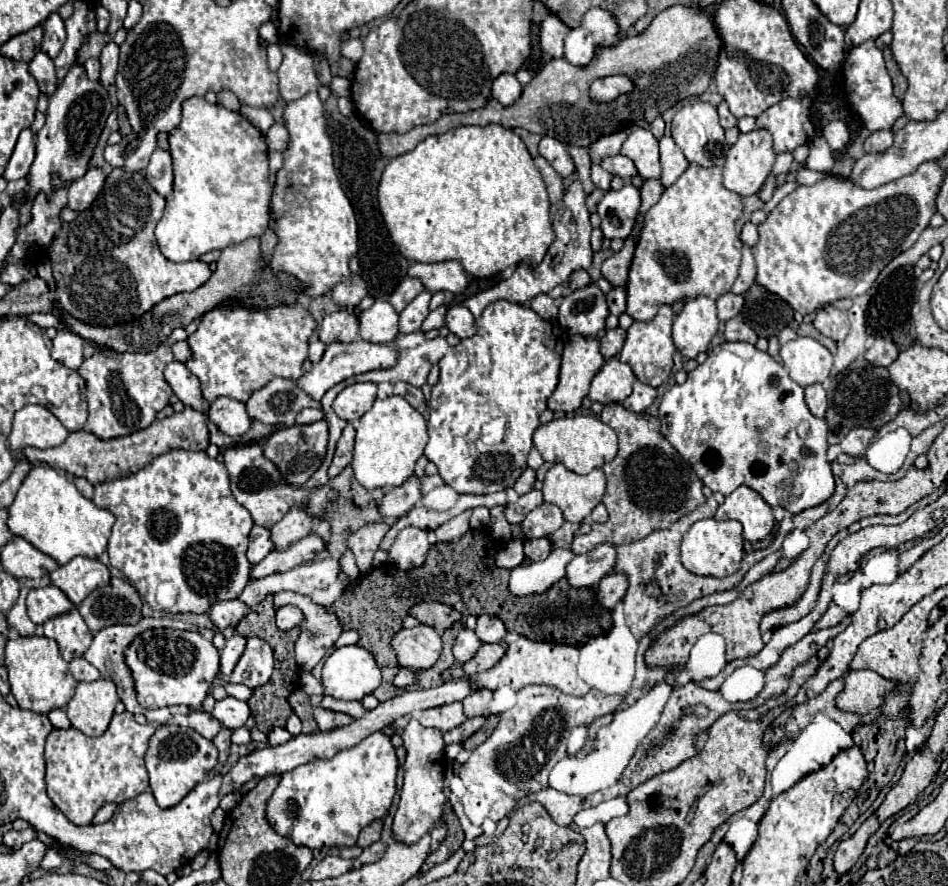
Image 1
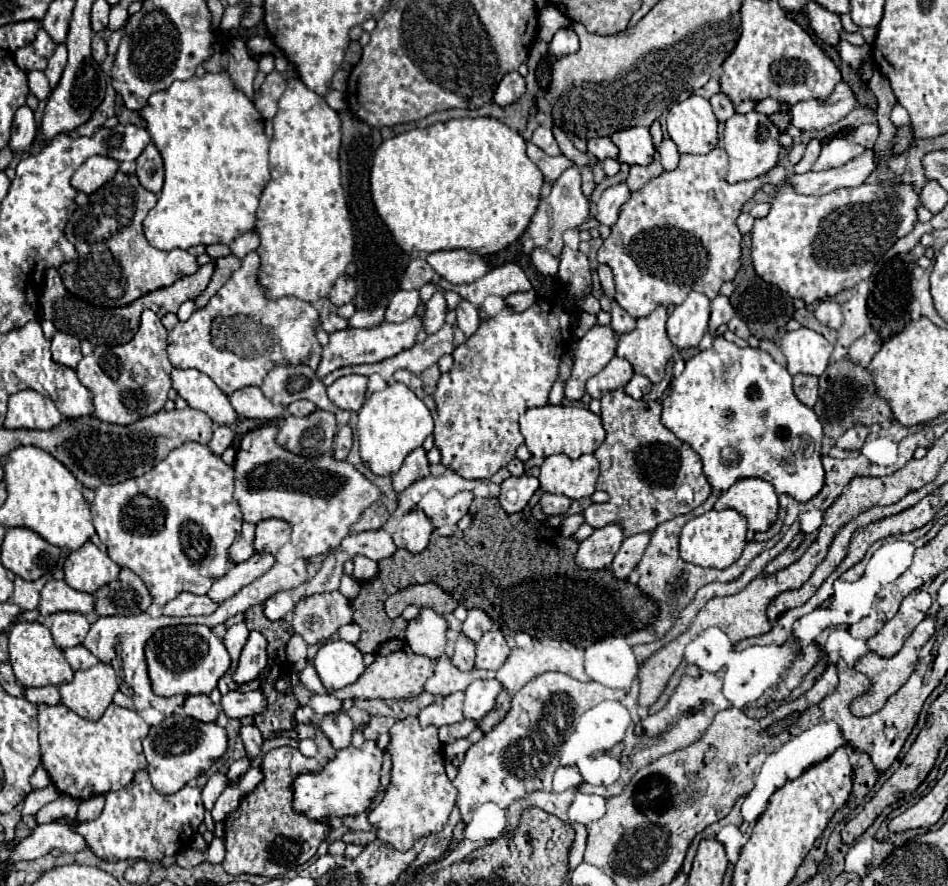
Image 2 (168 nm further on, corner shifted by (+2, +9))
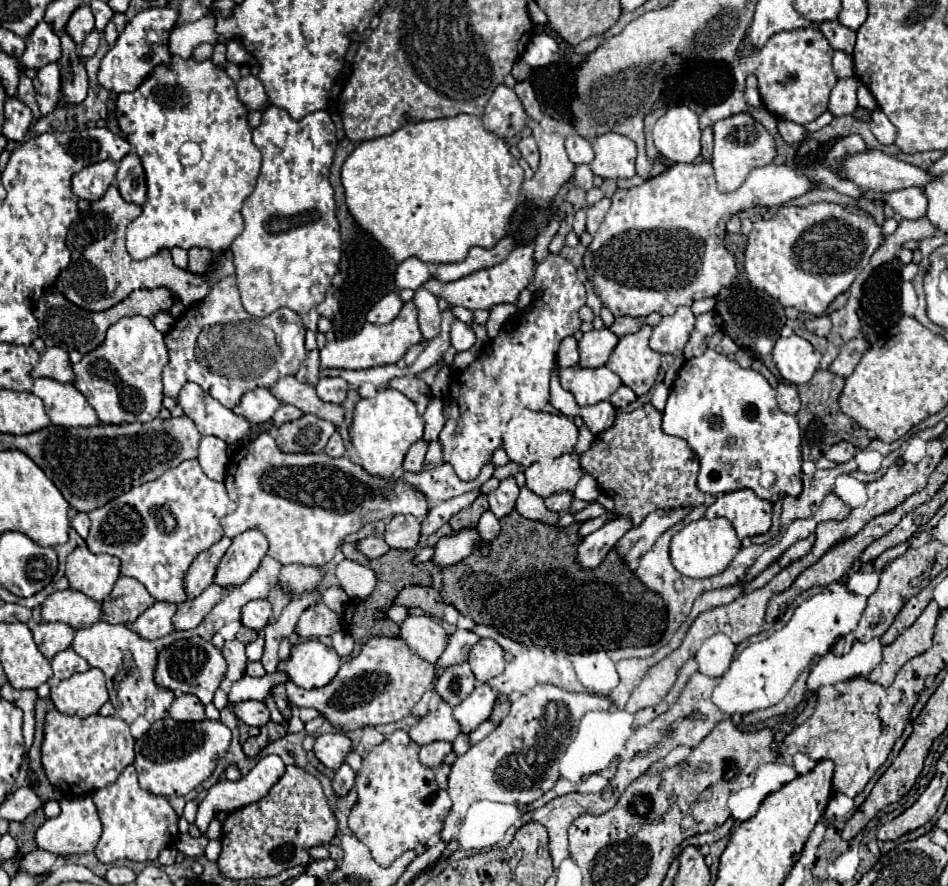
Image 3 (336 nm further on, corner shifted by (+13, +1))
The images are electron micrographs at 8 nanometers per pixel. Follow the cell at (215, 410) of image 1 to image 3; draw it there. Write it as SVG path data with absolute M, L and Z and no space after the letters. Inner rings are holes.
M256 388L256 390L246 392L240 404L232 408L232 412L236 412L238 416L244 416L252 426L258 426L258 424L268 422L278 410L278 406L280 406L280 400L276 400L268 392L268 388Z

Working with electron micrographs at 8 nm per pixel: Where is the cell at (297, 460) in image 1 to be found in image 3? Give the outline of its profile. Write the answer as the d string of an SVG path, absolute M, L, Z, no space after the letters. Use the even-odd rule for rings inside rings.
M304 414L302 418L282 424L278 428L278 438L276 446L282 452L322 452L324 446L328 444L330 436L336 432L336 426L328 420L322 420L314 414Z

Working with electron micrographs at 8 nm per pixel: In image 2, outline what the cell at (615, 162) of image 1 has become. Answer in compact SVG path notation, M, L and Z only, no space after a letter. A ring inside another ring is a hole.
M591 138L587 140L587 150L591 154L595 154L599 160L605 160L605 158L617 158L617 148L615 144L611 144L609 138Z

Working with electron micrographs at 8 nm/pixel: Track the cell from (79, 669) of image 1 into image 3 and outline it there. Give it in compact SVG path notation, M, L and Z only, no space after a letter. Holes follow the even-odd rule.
M72 648L62 650L52 658L52 670L56 680L66 680L78 672L86 672L88 668L90 664L82 656L78 656Z

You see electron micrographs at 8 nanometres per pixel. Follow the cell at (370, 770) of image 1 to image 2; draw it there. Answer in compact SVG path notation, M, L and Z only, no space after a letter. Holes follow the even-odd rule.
M365 740L359 748L349 746L345 750L339 750L333 760L327 762L327 766L317 774L303 774L293 784L293 808L301 814L305 814L311 820L323 820L327 822L331 816L343 818L347 814L355 816L369 808L371 798L379 790L379 774L381 774L381 762L383 752L377 748L375 742Z

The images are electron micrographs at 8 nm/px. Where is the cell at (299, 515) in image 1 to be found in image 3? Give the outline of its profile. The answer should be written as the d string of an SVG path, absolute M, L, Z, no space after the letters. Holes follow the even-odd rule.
M256 530L242 532L232 540L232 546L226 550L214 582L228 588L242 584L244 580L248 580L248 576L252 576L252 572L256 572L260 560L266 554L268 554L268 540L262 532Z

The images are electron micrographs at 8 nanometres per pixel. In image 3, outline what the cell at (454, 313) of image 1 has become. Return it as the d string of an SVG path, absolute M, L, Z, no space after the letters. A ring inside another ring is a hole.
M454 320L454 322L452 322L450 336L452 336L452 346L454 346L458 352L472 348L472 344L474 344L474 340L476 340L472 328L470 328L468 324L460 322L460 320Z

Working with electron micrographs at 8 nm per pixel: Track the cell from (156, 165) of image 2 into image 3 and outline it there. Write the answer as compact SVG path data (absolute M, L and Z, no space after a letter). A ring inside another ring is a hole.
M128 154L120 164L118 164L118 190L126 202L134 204L144 204L146 200L146 176L142 168L142 160L138 154Z

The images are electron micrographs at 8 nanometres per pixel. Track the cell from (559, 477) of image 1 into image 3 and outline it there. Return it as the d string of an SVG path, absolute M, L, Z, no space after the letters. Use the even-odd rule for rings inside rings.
M564 454L554 460L536 462L530 468L526 468L524 474L526 474L526 486L542 498L566 490L574 492L574 486L584 476L576 454Z

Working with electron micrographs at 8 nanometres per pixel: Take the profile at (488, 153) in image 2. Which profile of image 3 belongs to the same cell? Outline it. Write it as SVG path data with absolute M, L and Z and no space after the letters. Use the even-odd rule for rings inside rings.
M458 114L432 122L406 124L390 136L362 142L342 166L346 204L354 220L370 232L396 260L416 256L422 262L460 262L470 248L494 248L506 234L506 226L518 206L524 172L508 152L504 138L488 132L478 116Z

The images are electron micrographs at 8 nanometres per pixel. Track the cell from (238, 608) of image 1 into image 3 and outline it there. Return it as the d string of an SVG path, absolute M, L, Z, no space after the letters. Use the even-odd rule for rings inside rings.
M156 602L152 608L148 608L134 624L134 632L138 632L142 638L154 640L166 634L172 634L176 628L172 624L172 616L176 614L178 606L170 602Z

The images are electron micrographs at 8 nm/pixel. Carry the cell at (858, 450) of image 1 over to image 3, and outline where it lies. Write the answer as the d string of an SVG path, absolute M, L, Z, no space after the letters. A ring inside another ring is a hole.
M842 440L842 442L838 442L838 444L834 444L826 454L824 454L828 460L832 460L832 462L848 462L850 458L854 458L856 456L856 446L852 444L852 442L846 442L846 440Z

